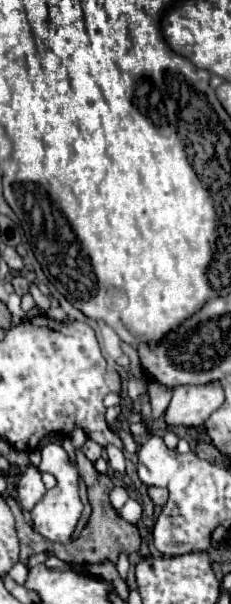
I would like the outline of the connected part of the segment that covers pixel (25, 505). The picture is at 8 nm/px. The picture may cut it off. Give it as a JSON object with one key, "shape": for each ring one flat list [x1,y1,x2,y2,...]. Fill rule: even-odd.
{"shape":[[32,463,26,465,26,471,22,473,18,481,18,503,24,511,30,511,46,493,46,487,42,483,42,473]]}

